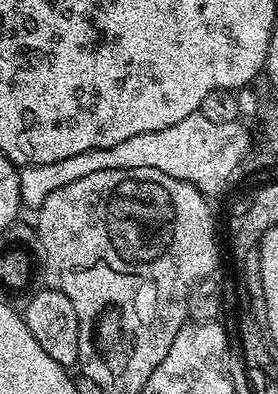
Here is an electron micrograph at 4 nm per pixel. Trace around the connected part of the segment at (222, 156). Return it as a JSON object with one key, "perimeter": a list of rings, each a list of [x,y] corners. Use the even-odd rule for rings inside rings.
{"perimeter":[[[196,112],[188,115],[188,119],[180,119],[180,123],[172,123],[172,127],[164,127],[164,131],[132,135],[132,139],[116,143],[116,147],[80,151],[80,155],[72,155],[69,159],[56,159],[56,163],[23,165],[18,169],[20,199],[27,210],[30,208],[30,211],[37,211],[44,199],[56,191],[56,187],[65,187],[84,175],[92,175],[92,171],[136,167],[152,167],[156,171],[164,171],[164,175],[172,175],[172,179],[195,185],[207,198],[214,199],[217,193],[221,194],[224,190],[228,170],[242,165],[250,153],[250,133],[242,125],[245,124],[241,120],[212,123]]]}

